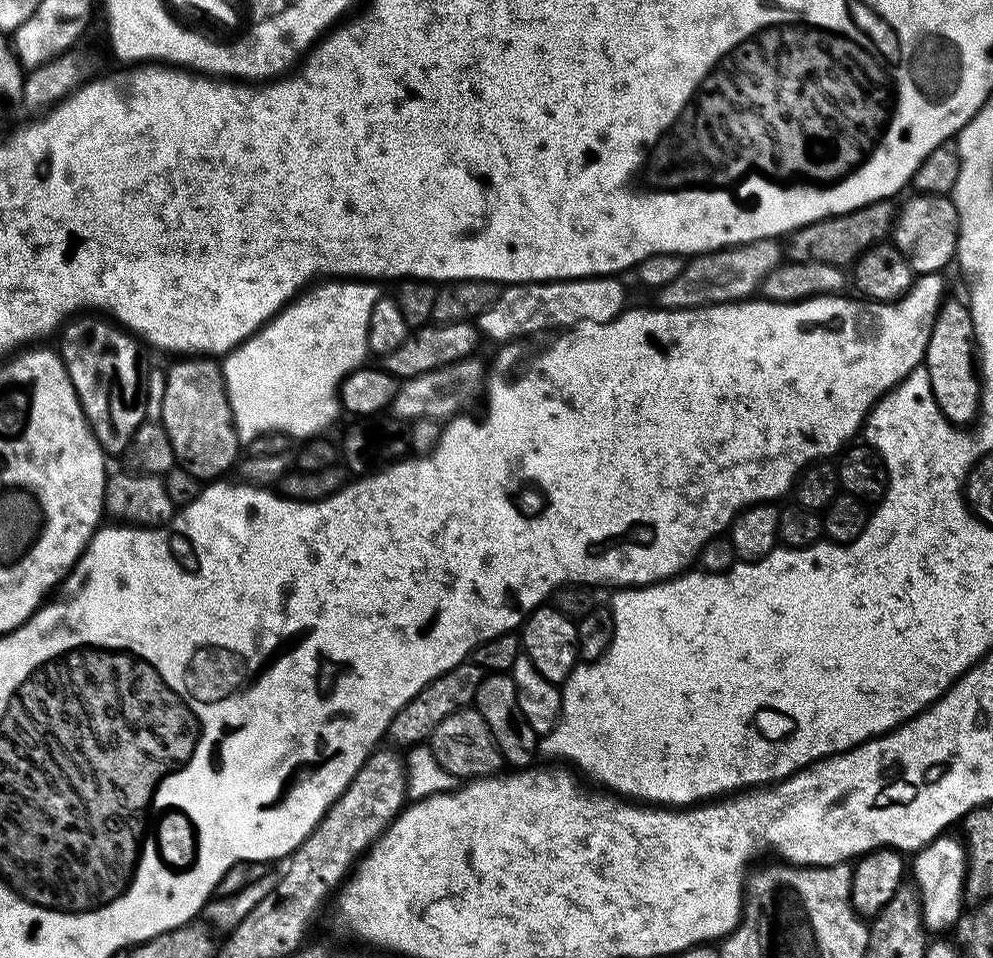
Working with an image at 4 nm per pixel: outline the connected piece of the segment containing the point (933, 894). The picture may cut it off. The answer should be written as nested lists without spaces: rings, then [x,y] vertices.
[[[942,834],[936,840],[921,848],[919,852],[915,853],[910,860],[910,876],[912,874],[914,887],[920,893],[920,909],[924,915],[924,927],[929,933],[944,934],[947,928],[952,928],[960,920],[960,911],[966,908],[964,903],[964,879],[968,873],[968,850],[964,846],[963,839],[957,838],[956,840],[952,834]]]

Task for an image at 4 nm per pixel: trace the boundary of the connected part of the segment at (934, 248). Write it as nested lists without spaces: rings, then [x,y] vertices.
[[[920,194],[912,204],[912,212],[901,207],[892,225],[891,243],[902,255],[910,258],[913,273],[943,273],[947,264],[954,260],[956,243],[960,232],[960,223],[955,214],[950,215],[950,204],[947,199],[937,198],[931,194]]]

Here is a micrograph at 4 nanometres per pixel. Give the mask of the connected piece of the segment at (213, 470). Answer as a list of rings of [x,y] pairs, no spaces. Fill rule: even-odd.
[[[176,358],[164,376],[164,389],[160,392],[159,423],[173,447],[175,459],[199,482],[219,480],[232,468],[242,448],[242,442],[236,433],[236,423],[232,417],[232,407],[228,401],[228,391],[224,385],[223,367],[212,358]]]

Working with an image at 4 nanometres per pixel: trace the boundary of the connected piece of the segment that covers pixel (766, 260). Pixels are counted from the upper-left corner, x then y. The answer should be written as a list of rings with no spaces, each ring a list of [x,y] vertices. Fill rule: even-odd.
[[[779,239],[751,240],[730,248],[719,248],[716,252],[693,255],[685,263],[682,274],[674,278],[665,288],[659,289],[659,307],[702,308],[709,304],[735,304],[747,301],[760,292],[760,283],[770,270],[782,263],[782,244]]]

